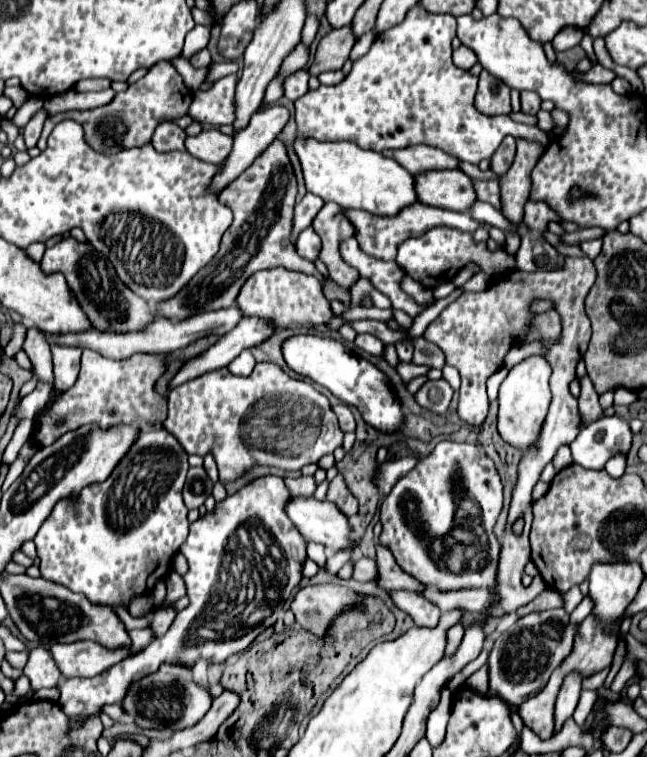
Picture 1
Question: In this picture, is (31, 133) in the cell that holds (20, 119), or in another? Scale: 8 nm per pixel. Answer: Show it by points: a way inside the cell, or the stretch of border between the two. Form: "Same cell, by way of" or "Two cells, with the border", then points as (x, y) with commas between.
Two cells, with the border (24, 128), (25, 124), (33, 117), (33, 114), (39, 108), (41, 108), (41, 106), (43, 106)

